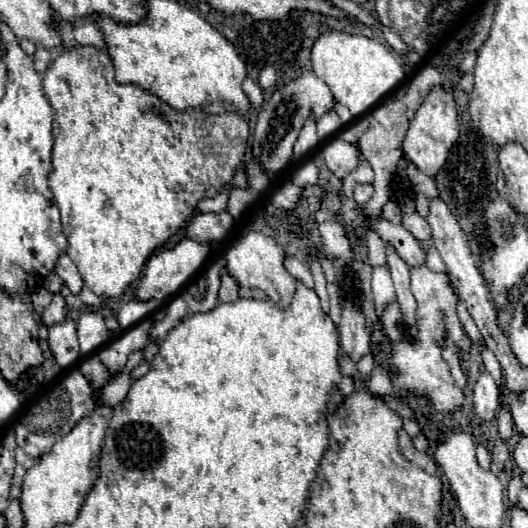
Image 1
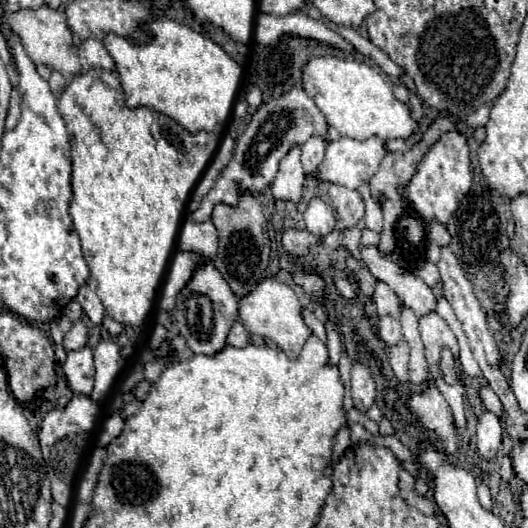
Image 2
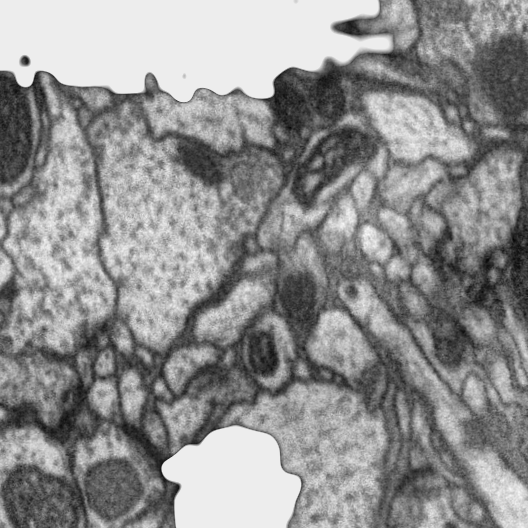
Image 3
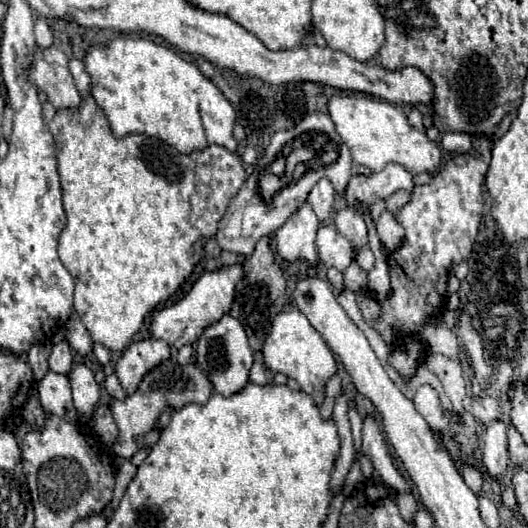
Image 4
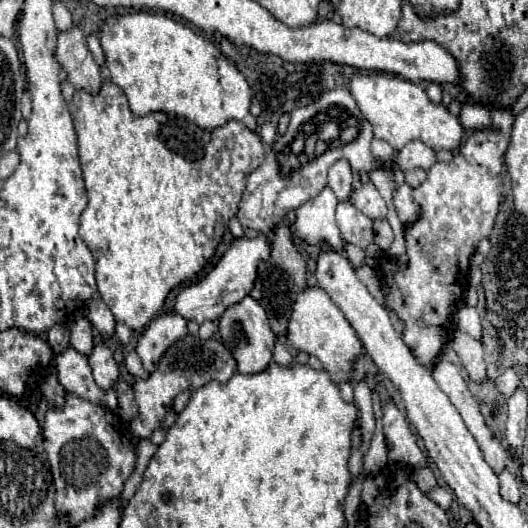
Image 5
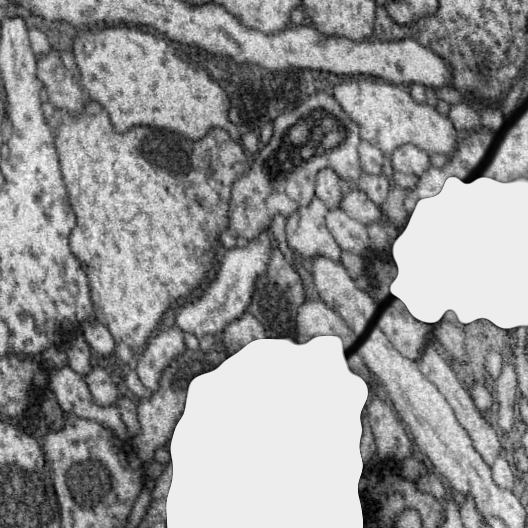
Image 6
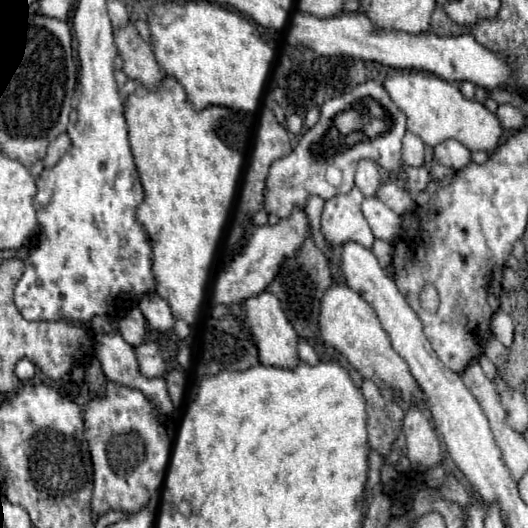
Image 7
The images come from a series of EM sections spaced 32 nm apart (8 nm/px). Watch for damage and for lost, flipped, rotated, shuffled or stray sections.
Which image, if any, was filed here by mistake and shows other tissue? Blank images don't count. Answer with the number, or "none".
none

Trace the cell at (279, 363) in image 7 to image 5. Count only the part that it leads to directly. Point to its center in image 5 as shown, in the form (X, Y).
(244, 327)

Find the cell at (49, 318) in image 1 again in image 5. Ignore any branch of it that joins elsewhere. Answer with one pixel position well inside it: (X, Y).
(82, 331)

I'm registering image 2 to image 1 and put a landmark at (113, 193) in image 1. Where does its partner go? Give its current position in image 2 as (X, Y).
(129, 217)

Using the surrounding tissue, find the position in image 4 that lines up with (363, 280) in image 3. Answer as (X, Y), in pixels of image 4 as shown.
(320, 284)

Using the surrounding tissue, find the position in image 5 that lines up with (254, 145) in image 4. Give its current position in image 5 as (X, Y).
(274, 122)

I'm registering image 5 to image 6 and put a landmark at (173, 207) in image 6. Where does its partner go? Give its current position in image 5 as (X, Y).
(186, 194)

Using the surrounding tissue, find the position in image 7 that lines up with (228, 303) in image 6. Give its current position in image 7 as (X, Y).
(249, 277)

